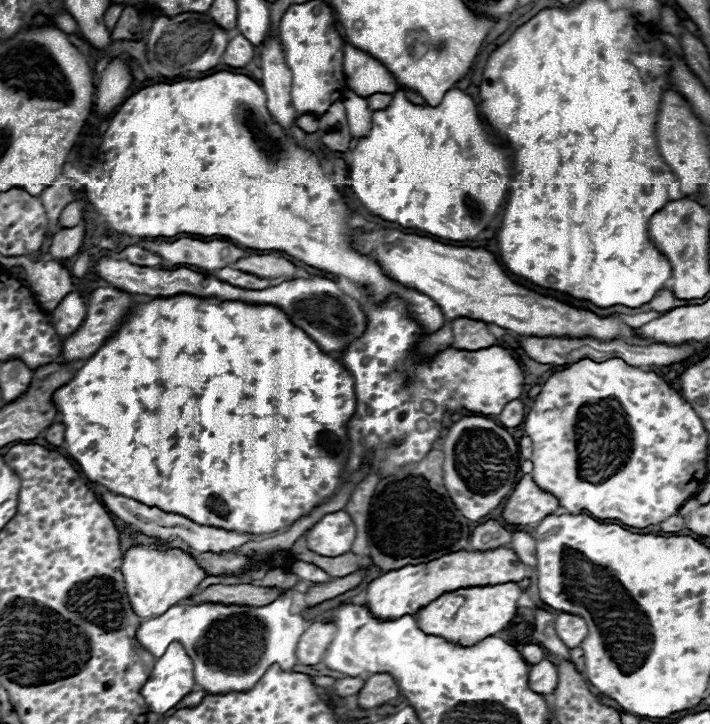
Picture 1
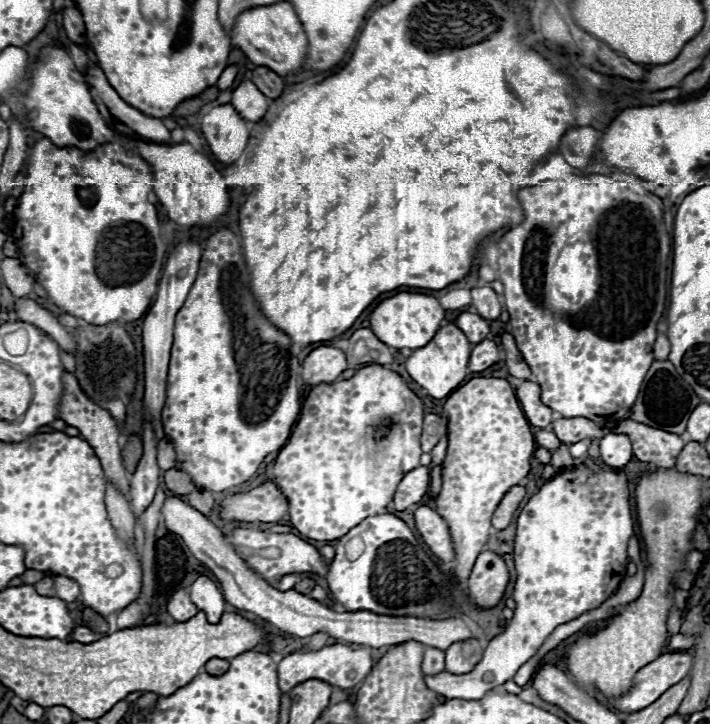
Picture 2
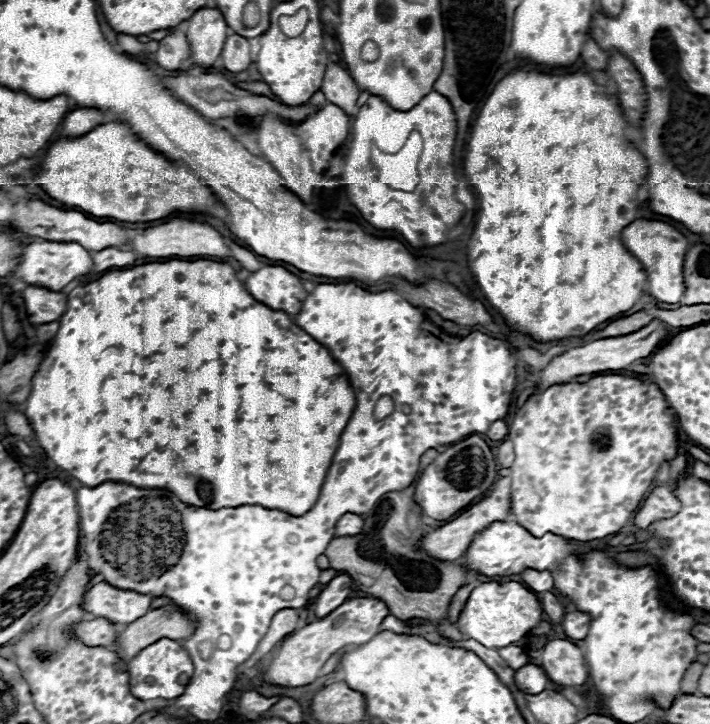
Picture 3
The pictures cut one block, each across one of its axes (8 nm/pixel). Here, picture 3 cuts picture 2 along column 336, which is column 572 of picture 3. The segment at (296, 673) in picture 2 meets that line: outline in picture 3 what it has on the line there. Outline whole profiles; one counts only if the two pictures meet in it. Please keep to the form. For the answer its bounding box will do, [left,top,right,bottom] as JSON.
[542,640,588,686]

